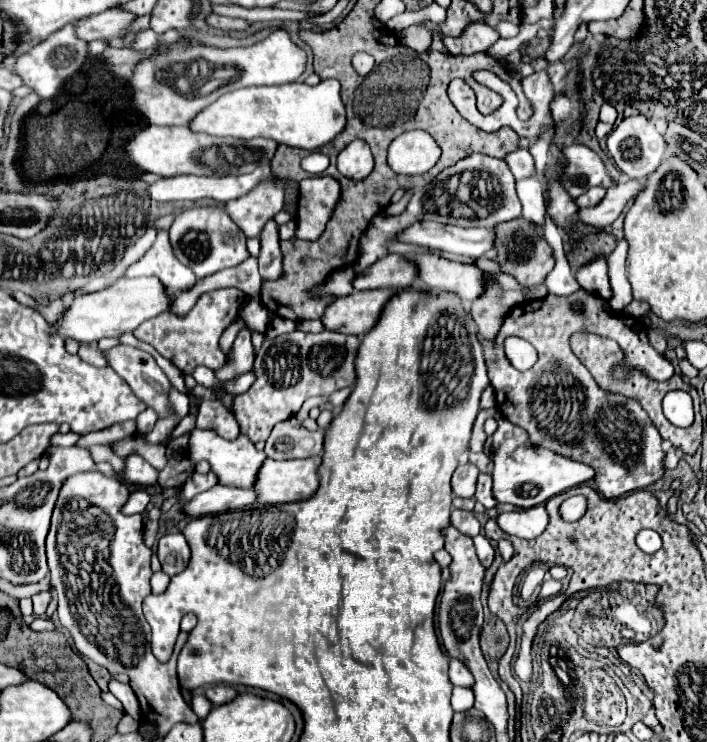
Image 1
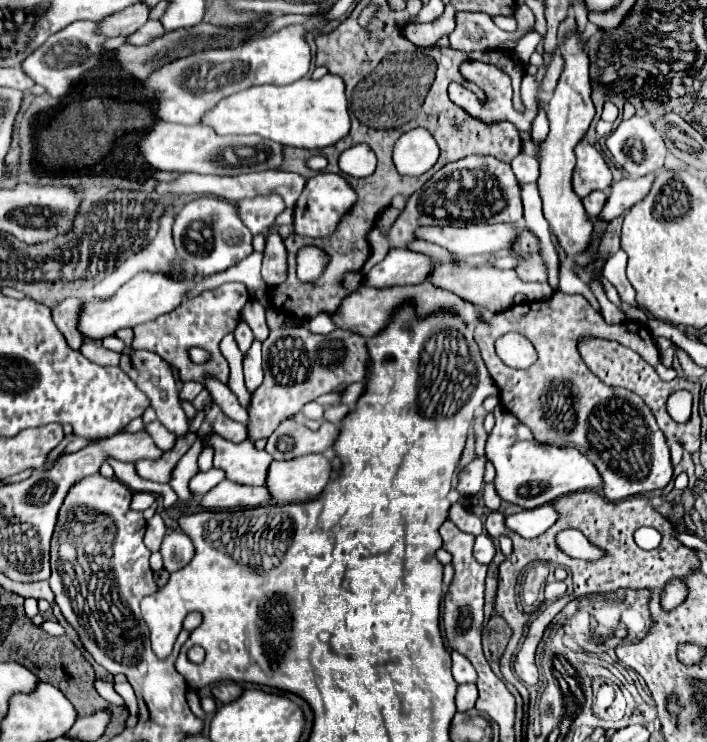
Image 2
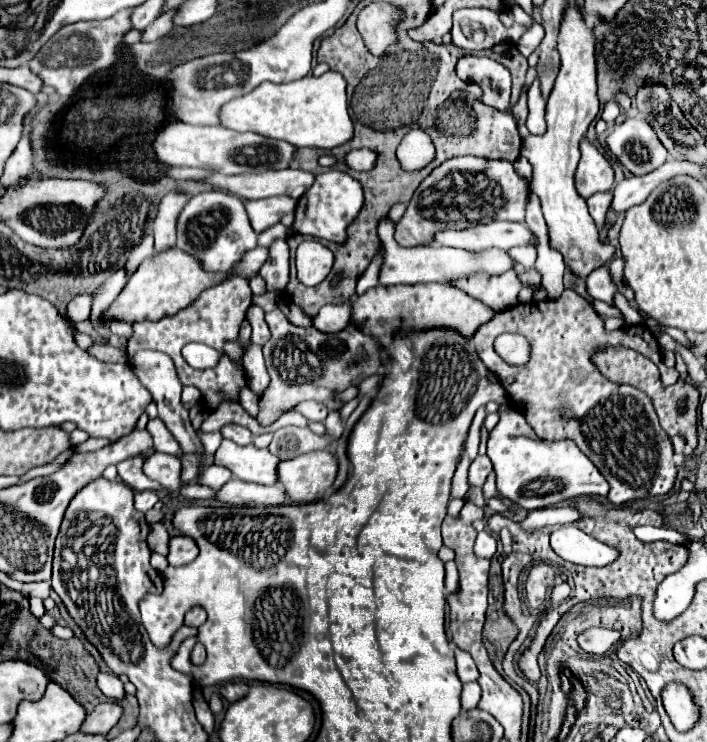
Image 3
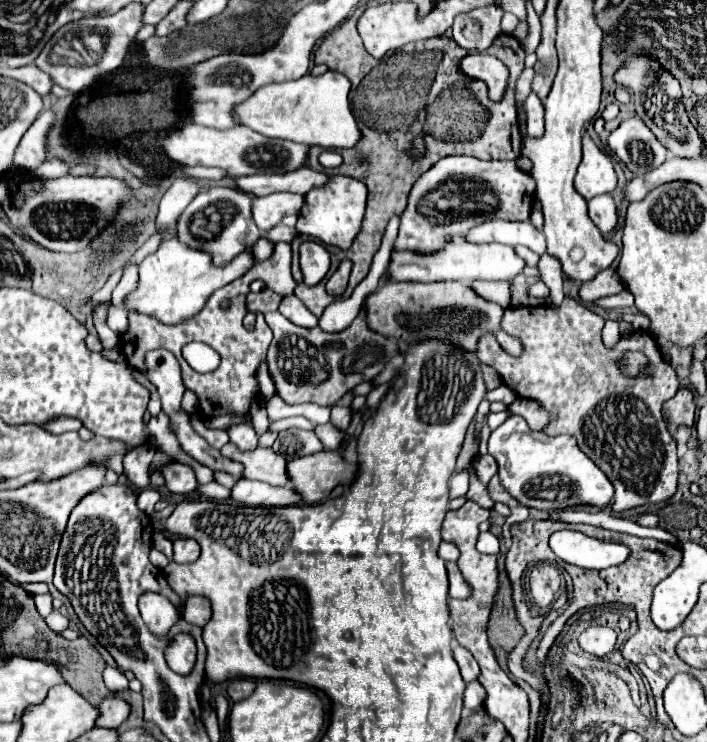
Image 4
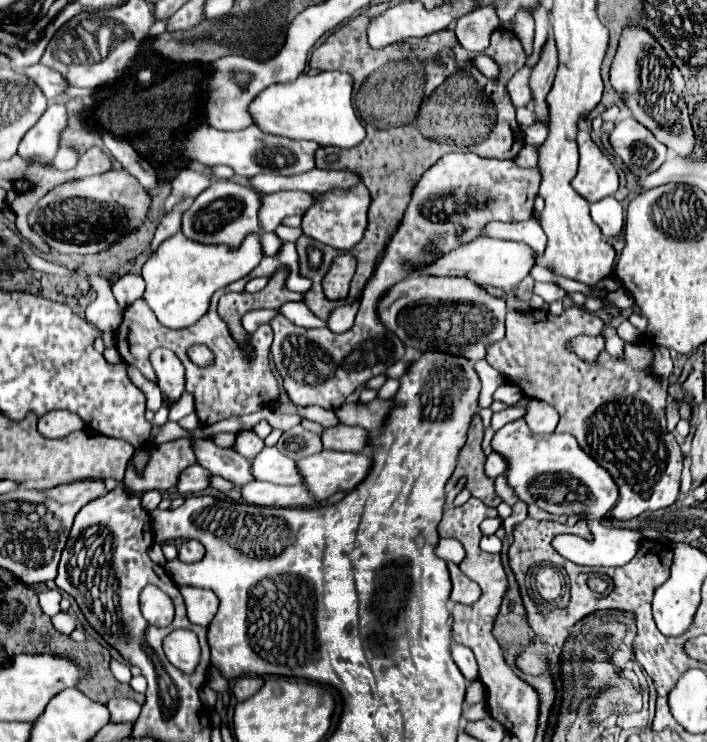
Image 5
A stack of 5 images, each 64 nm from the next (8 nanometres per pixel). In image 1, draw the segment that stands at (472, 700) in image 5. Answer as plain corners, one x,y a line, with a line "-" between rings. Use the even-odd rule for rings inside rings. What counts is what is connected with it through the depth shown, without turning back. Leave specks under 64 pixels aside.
454,688
452,692
452,708
454,712
466,712
474,704
474,694
470,688

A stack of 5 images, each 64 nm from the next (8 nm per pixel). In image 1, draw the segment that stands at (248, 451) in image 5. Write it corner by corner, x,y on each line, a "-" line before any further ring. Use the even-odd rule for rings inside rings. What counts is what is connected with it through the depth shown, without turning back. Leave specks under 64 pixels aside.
204,400
198,410
198,426
196,428
208,428
214,430
218,436
226,440
234,440
240,434
240,428
232,416
232,412
222,406
220,402

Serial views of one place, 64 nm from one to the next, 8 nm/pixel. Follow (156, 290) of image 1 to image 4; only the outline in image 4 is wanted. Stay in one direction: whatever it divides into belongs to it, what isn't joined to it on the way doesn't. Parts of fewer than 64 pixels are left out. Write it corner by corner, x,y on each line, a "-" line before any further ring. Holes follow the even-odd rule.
166,238
154,254
142,260
140,274
138,274
138,288
124,298
122,308
126,312
148,314
164,324
176,324
200,312
200,306
204,306
204,300
208,300
208,296
214,290
240,278
252,266
254,266
254,258
250,256
250,252
242,252
242,256
236,256
232,264
226,264
224,268
216,268
212,266
208,254
196,252
186,244
180,244
178,238

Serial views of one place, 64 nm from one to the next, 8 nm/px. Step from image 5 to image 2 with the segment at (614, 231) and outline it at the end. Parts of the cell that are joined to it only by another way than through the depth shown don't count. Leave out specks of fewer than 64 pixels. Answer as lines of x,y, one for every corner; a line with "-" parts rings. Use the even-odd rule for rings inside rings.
594,190
586,198
582,198
582,204
584,204
584,208
590,216
596,216
596,212
600,212
600,208
604,206
606,198
608,198
608,190
606,192
604,190

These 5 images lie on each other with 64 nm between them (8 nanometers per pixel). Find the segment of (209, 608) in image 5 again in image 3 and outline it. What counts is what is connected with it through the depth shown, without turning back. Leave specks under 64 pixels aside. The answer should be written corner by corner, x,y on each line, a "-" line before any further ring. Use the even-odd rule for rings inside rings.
192,608
188,614
186,614
186,620
184,624
186,626
192,626
192,628
198,628
206,622
206,612
202,608

